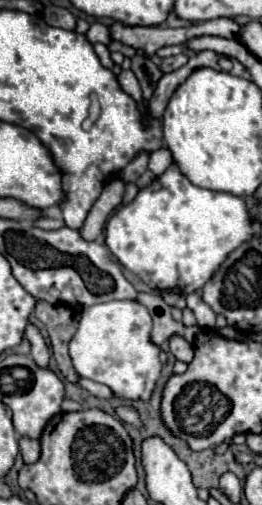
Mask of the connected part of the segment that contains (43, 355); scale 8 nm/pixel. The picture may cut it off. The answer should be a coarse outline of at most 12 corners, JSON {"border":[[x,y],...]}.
{"border":[[28,324],[24,336],[32,346],[32,358],[48,368],[50,350],[40,330]]}

